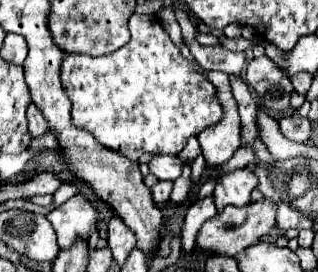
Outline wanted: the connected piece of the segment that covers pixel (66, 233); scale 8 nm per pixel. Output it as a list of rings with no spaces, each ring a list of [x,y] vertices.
[[[78,193],[52,209],[46,217],[50,217],[50,223],[56,229],[60,247],[70,249],[78,239],[90,241],[90,237],[98,233],[98,215],[94,203]]]

